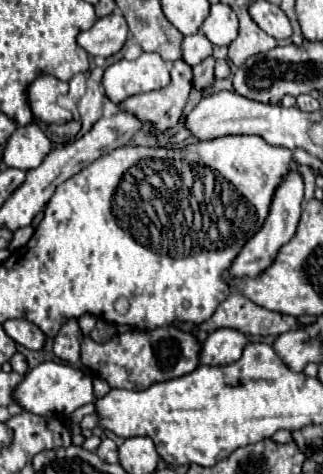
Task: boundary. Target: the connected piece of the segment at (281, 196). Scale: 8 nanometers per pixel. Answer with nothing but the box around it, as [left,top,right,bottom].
[228,168,304,278]

